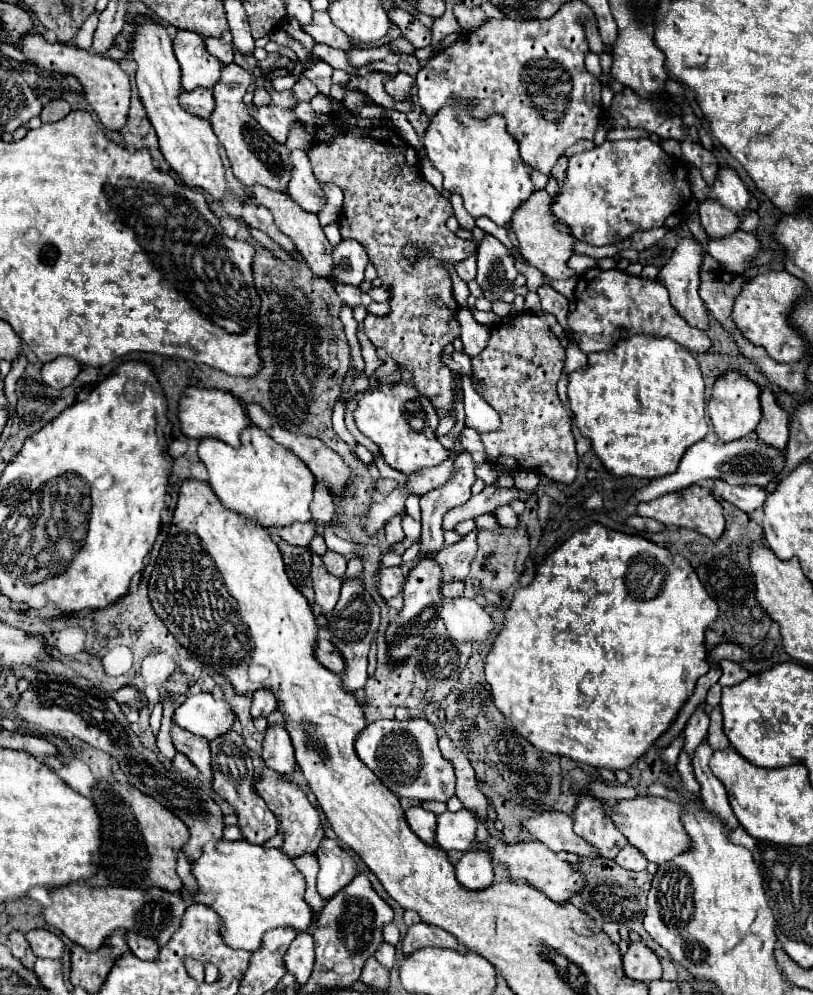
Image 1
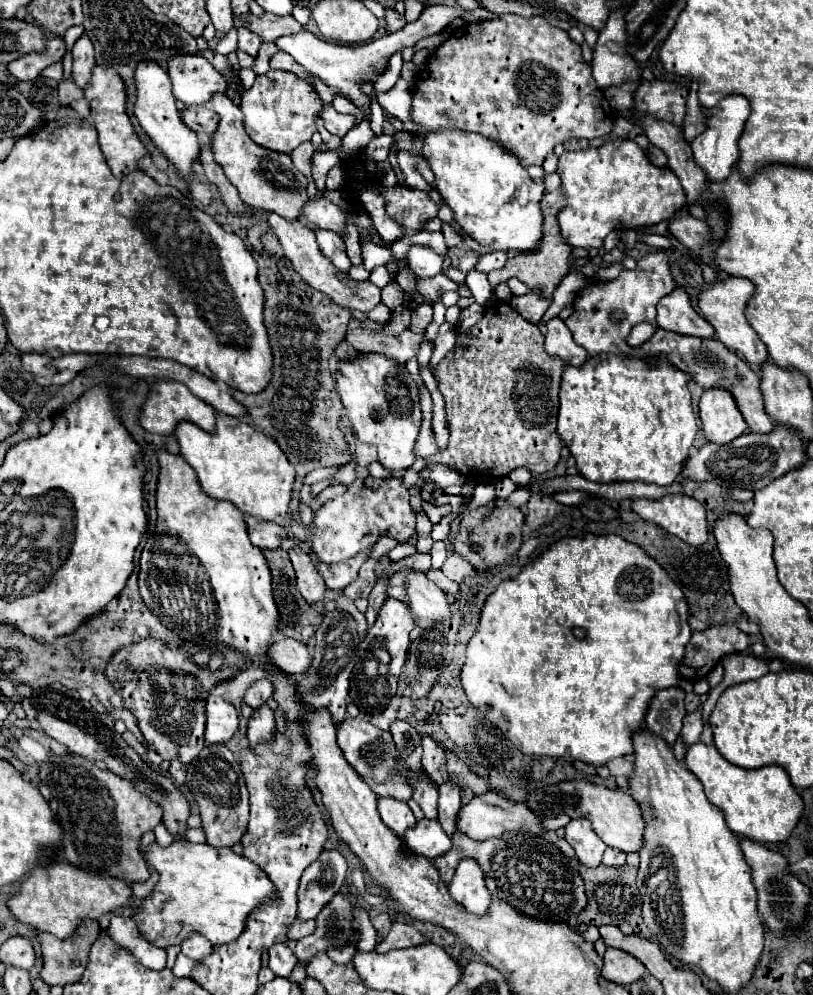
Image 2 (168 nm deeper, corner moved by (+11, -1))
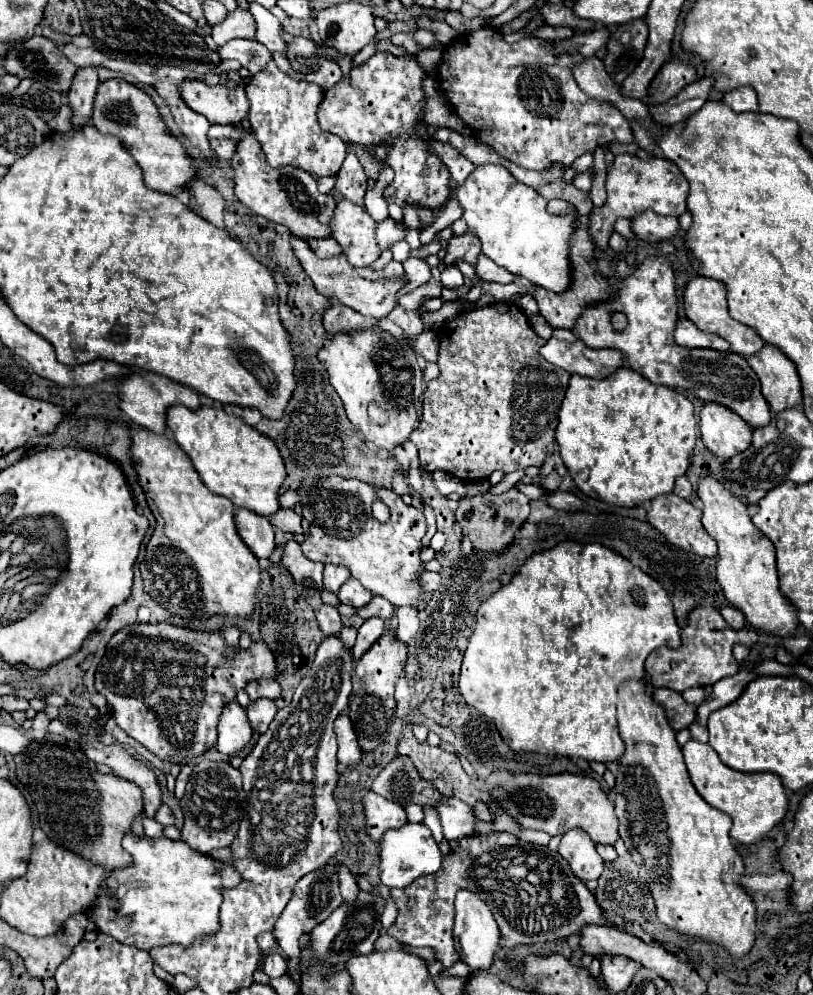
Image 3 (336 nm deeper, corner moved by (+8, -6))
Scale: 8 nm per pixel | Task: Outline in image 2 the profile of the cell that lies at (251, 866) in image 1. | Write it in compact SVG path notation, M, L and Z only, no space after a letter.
M176 839L170 847L164 849L160 845L142 847L142 853L148 865L160 873L160 881L156 883L154 891L146 897L146 901L142 901L140 911L134 915L134 921L140 933L144 933L148 941L162 949L166 949L168 945L180 945L180 941L186 937L186 927L202 933L212 945L234 943L244 931L246 919L252 911L256 911L260 905L272 905L280 901L276 885L260 869L260 865L242 855L236 855L230 847L212 847L208 843L190 843L186 839Z

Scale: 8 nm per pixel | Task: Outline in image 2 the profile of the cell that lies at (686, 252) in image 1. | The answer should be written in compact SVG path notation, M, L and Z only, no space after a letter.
M676 285L672 293L668 293L664 299L658 301L658 323L660 327L692 335L692 337L712 337L714 329L704 321L692 307L690 297L682 285Z

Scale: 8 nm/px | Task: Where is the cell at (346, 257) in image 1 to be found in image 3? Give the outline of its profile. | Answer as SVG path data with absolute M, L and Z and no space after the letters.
M307 238L309 248L319 256L319 258L331 258L331 256L339 256L343 250L339 246L337 240L333 238Z

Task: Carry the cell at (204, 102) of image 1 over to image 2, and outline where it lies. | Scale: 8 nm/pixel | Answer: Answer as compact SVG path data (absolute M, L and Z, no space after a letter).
M204 103L204 105L188 105L182 111L182 121L192 127L198 135L210 135L212 129L216 129L216 111Z

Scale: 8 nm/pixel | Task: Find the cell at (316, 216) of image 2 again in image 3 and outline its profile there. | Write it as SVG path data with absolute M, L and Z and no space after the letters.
M341 200L337 204L331 228L333 238L341 244L353 266L369 266L381 256L381 248L375 240L377 222L361 204Z

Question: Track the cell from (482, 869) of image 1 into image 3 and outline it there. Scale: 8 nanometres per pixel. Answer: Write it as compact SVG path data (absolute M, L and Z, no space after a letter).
M469 890L457 892L453 940L455 940L455 950L459 952L459 960L469 966L471 976L477 972L487 972L491 968L495 952L499 948L499 928L489 906L475 892Z

